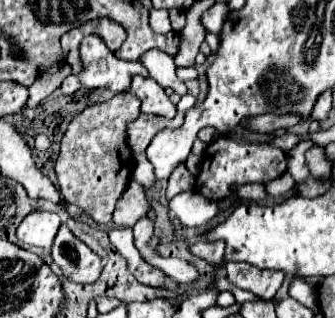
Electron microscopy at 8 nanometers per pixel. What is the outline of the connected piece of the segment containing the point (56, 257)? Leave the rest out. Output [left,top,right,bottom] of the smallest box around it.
[51,225,103,283]

